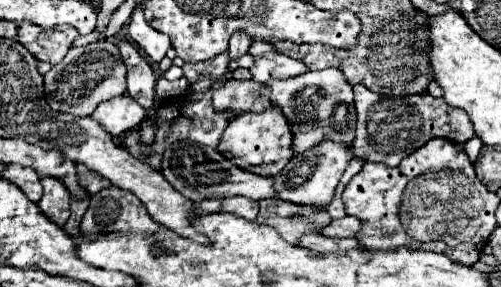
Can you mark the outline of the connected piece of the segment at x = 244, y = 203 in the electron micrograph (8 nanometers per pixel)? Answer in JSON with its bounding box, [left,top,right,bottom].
[221,196,259,220]

